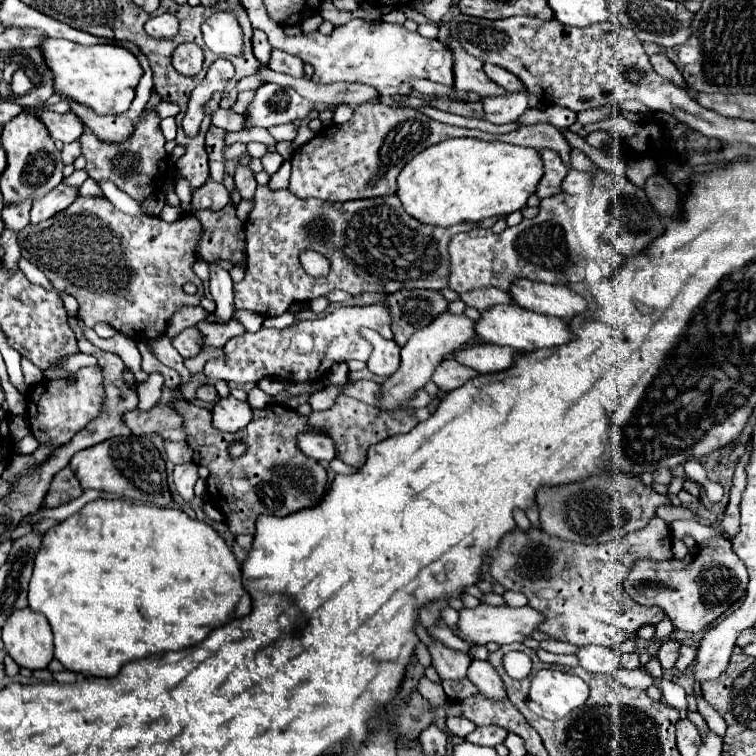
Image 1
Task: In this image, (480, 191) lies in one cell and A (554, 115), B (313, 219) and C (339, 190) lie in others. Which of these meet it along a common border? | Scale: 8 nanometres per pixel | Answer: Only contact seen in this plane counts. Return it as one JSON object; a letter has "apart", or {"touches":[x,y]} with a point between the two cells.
{"A":"apart","B":{"touches":[424,222]},"C":{"touches":[460,137]}}

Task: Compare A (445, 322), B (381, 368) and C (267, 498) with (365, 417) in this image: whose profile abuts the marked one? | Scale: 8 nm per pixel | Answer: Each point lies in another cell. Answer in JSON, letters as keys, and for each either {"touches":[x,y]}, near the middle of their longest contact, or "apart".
{"A":{"touches":[393,409]},"B":"apart","C":{"touches":[315,427]}}

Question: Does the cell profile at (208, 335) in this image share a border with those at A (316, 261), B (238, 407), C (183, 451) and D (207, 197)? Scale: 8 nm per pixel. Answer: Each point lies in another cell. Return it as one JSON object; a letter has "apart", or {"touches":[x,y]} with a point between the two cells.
{"A":"apart","B":"apart","C":"apart","D":"apart"}

